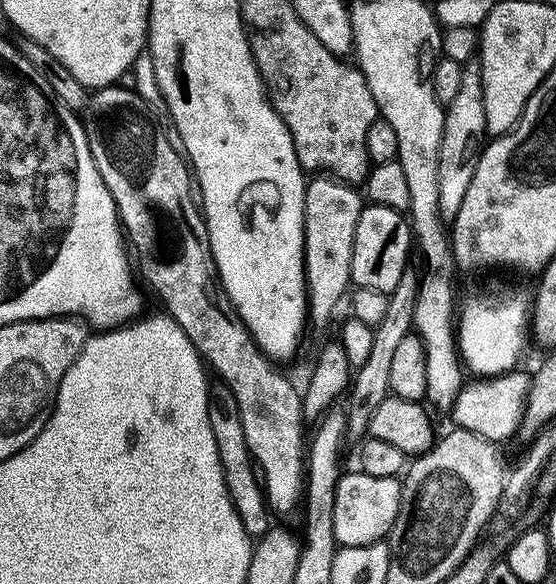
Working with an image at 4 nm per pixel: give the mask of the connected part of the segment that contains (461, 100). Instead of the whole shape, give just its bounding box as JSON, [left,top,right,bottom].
[438,59,487,223]

